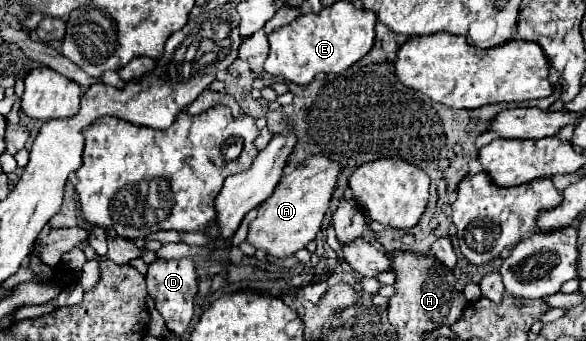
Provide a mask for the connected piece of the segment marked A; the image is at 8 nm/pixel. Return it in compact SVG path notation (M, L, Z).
M311 156L295 170L285 174L275 186L275 192L259 206L259 214L249 226L247 240L257 250L267 250L275 258L287 258L305 248L321 230L321 222L329 210L329 202L337 188L337 176L341 170L343 168L327 156Z

